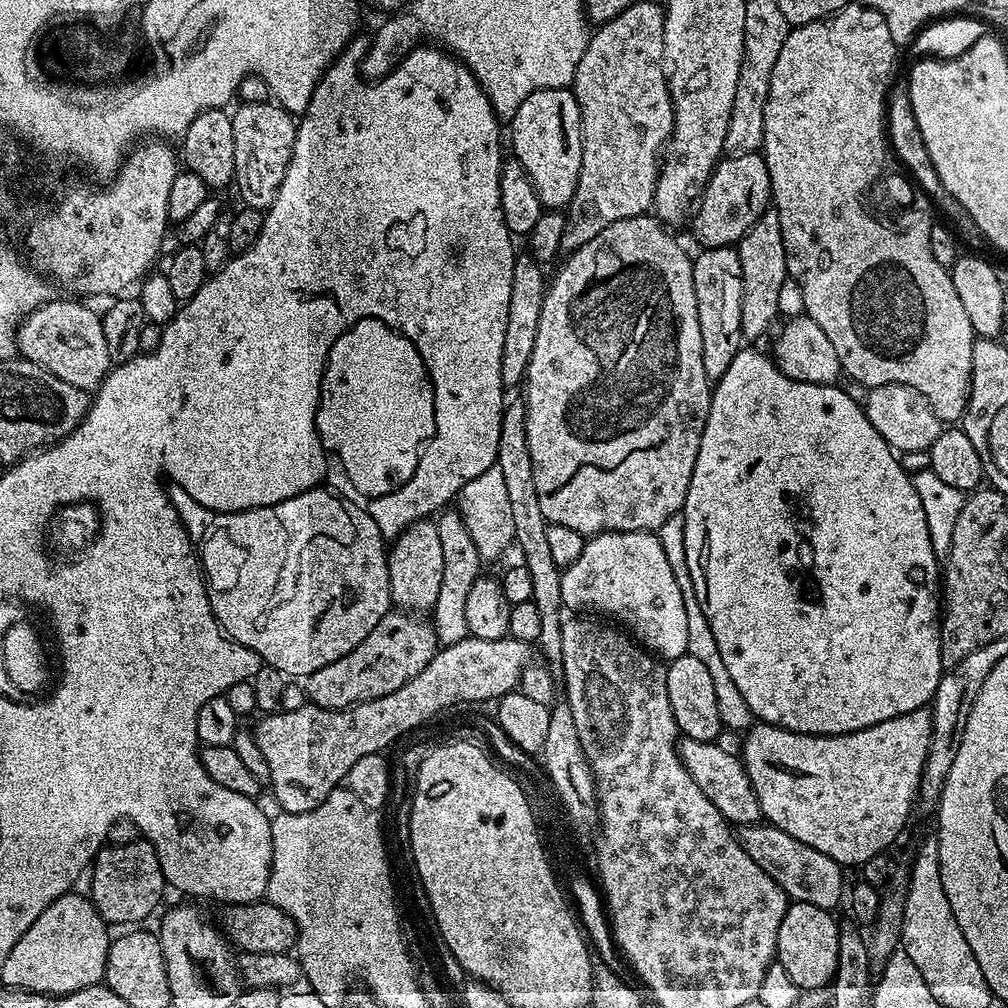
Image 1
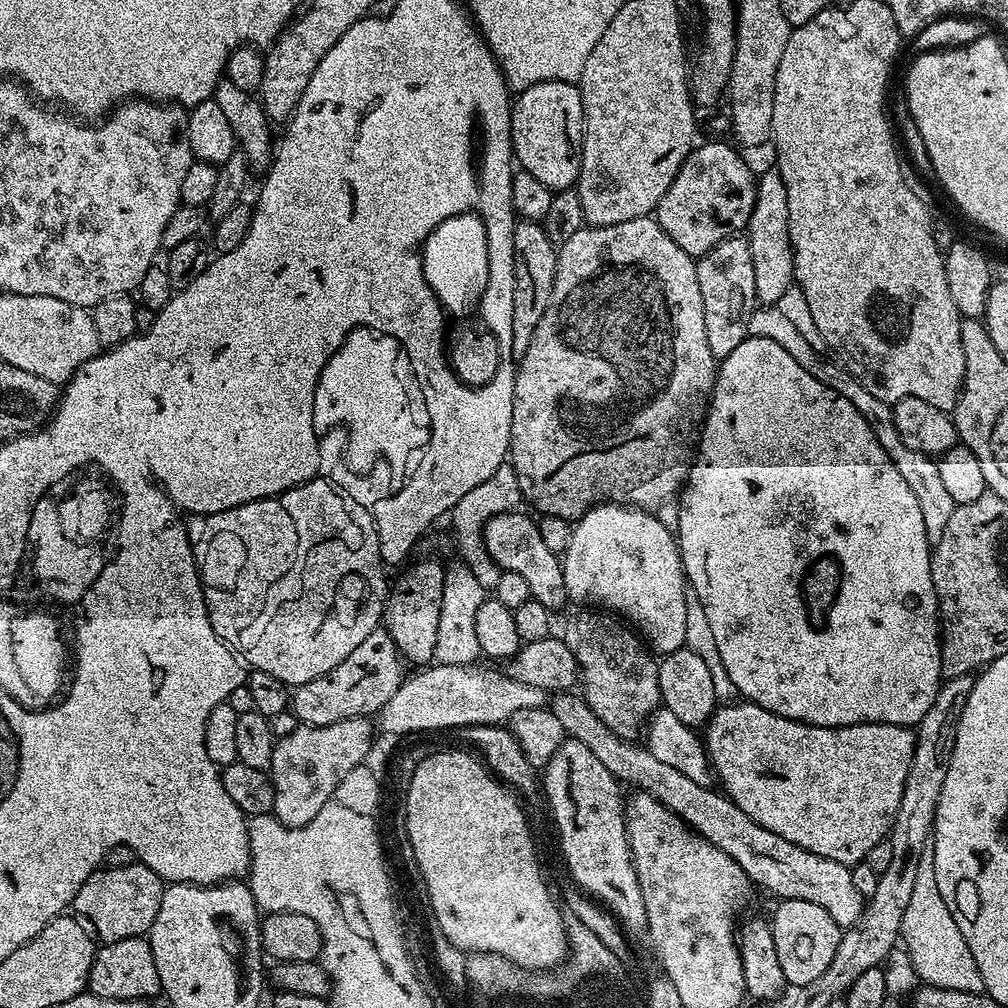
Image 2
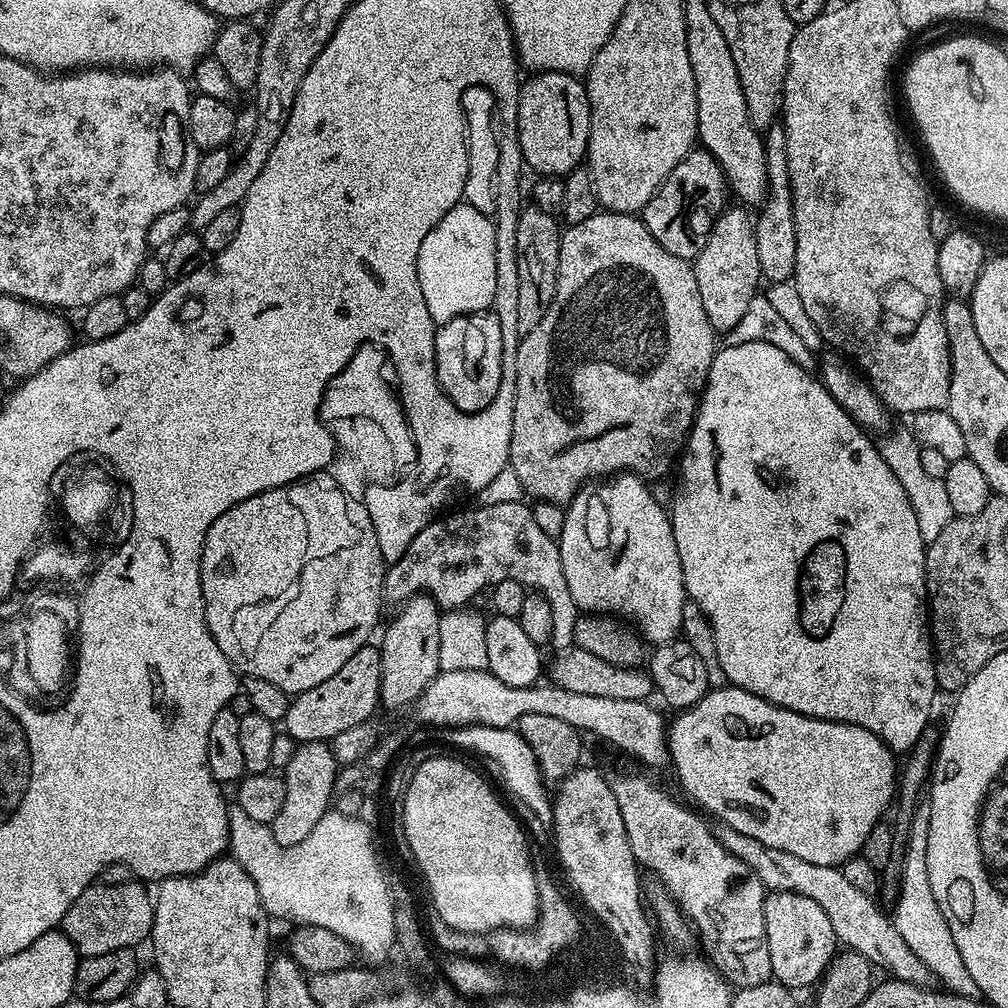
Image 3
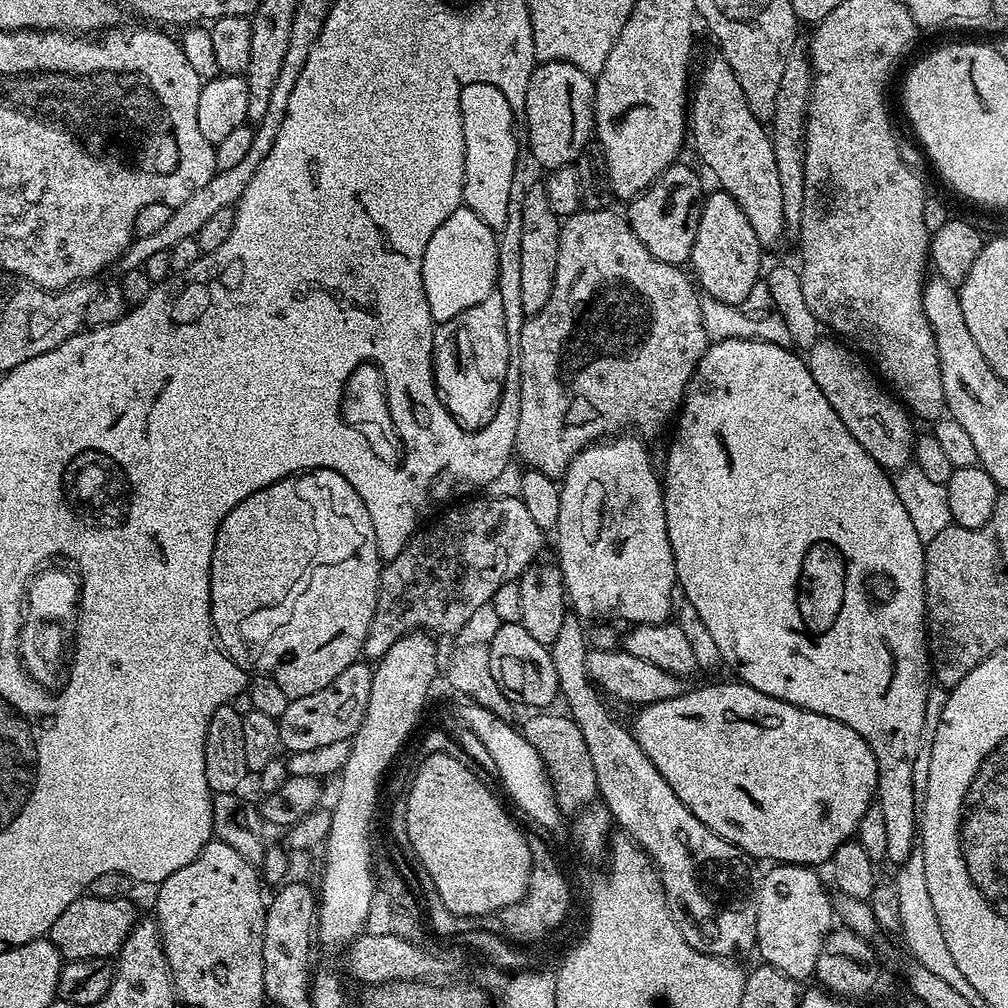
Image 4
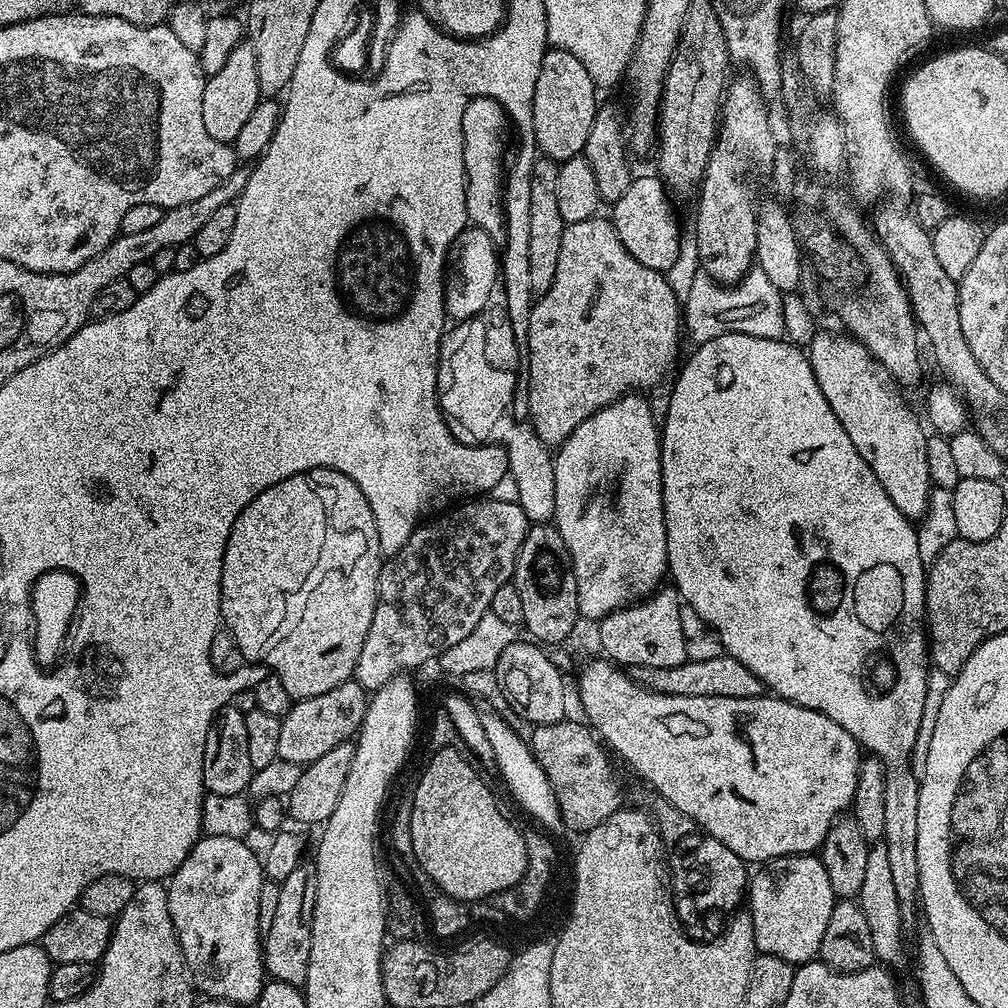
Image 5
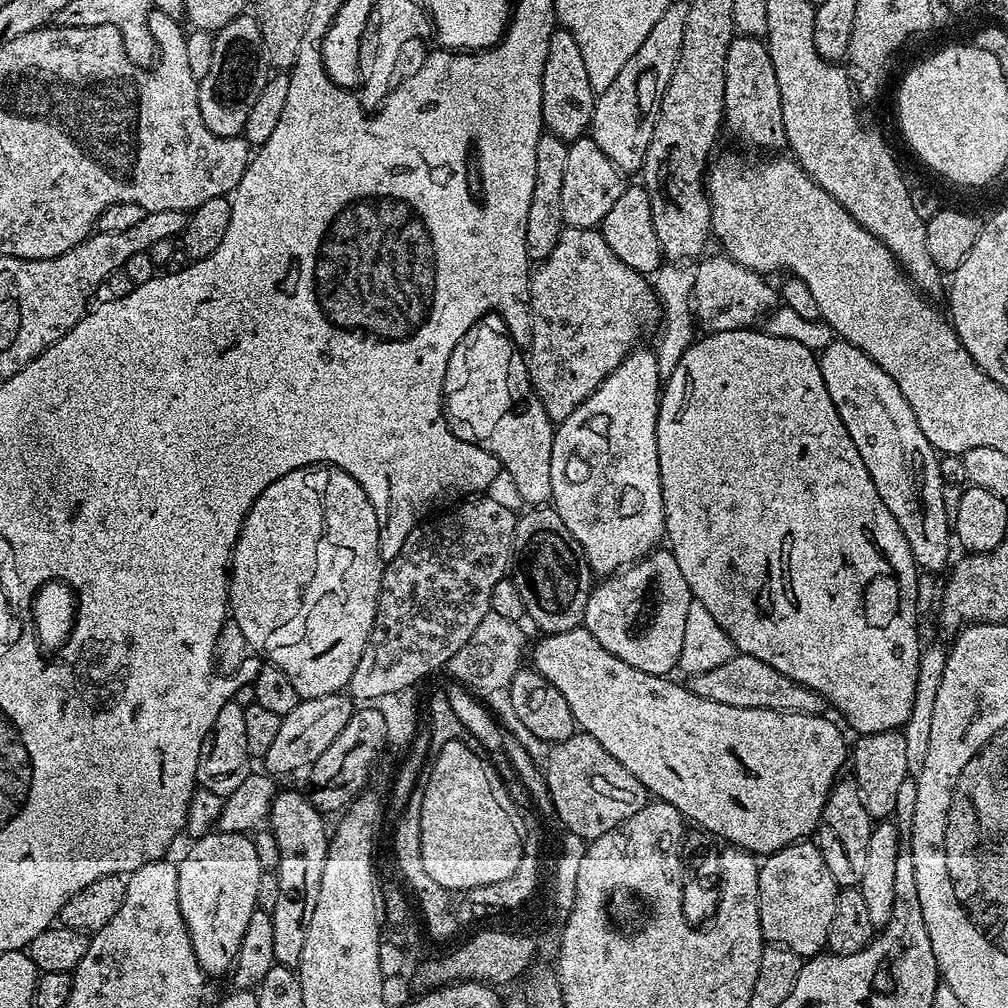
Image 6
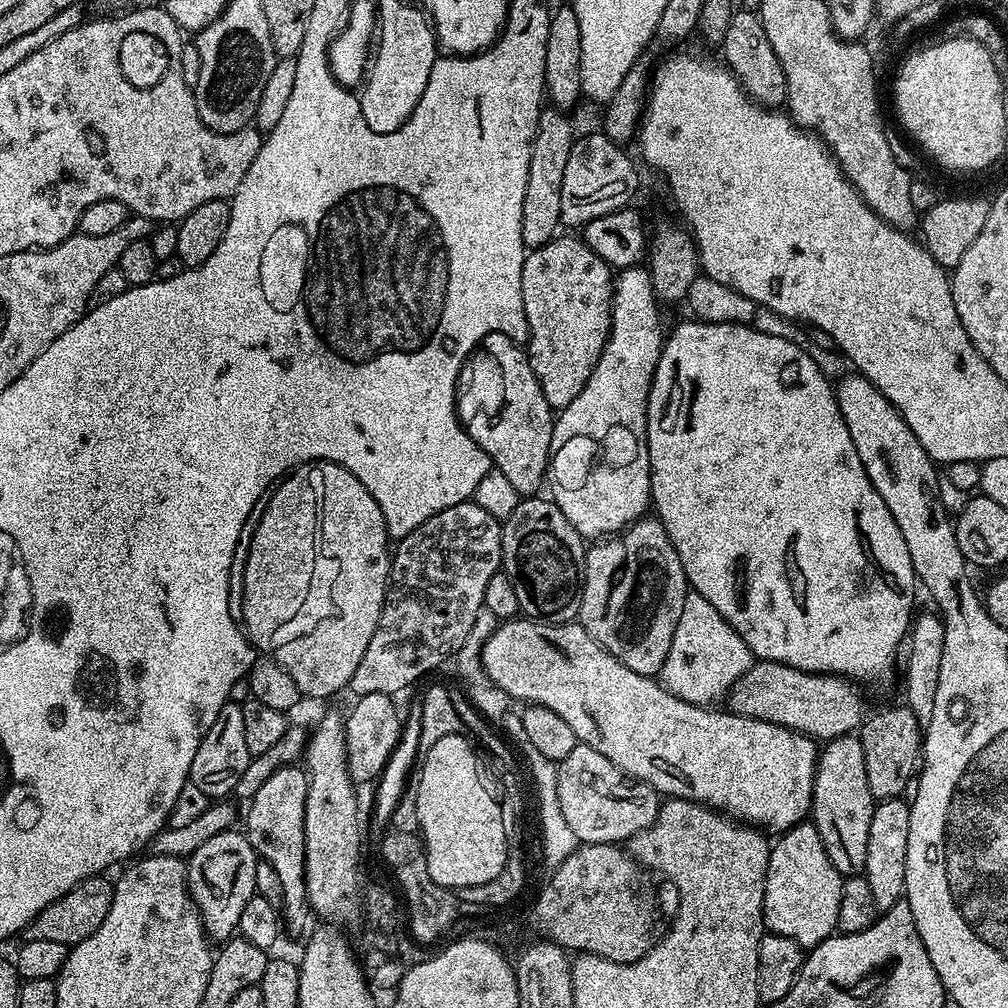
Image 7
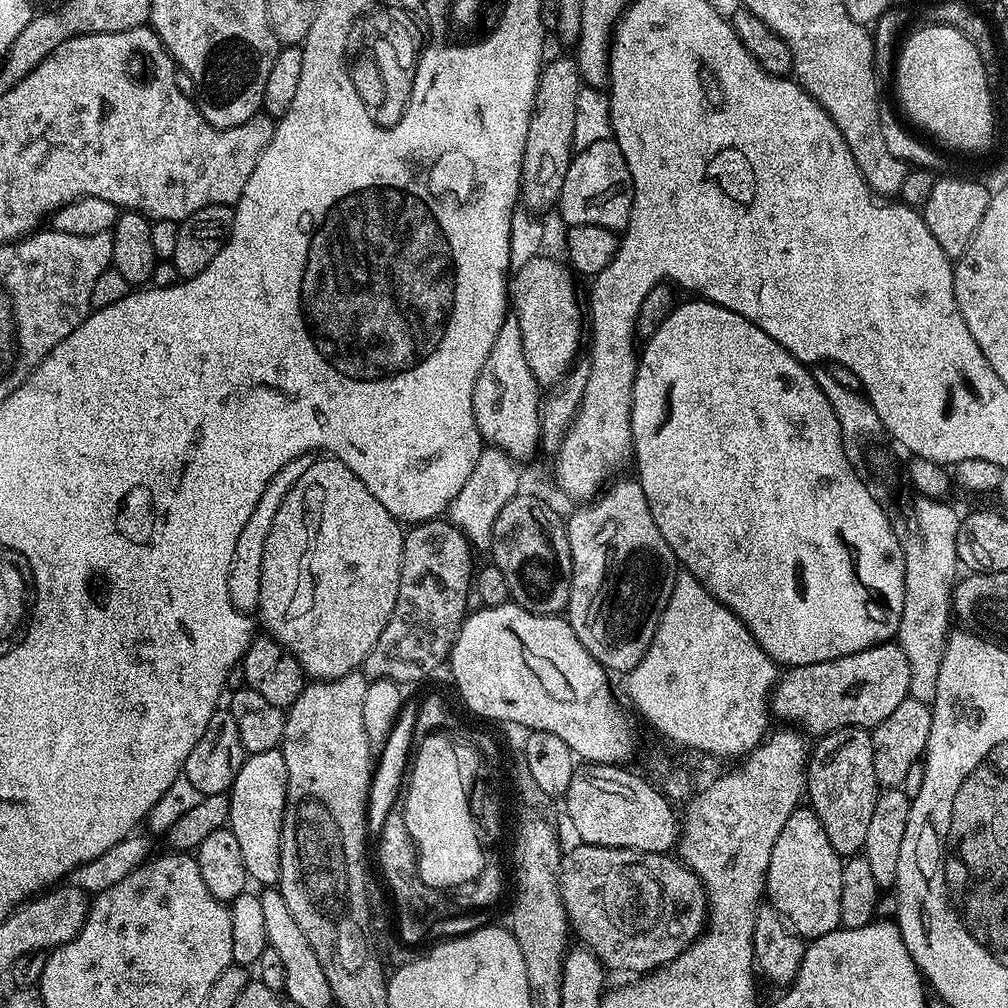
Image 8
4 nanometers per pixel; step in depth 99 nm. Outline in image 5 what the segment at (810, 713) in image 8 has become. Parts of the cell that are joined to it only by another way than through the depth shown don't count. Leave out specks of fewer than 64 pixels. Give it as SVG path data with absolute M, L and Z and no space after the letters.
M721 654L718 658L686 660L676 667L640 667L633 669L633 677L649 691L672 697L722 697L754 698L765 695L766 689L760 679L738 658Z

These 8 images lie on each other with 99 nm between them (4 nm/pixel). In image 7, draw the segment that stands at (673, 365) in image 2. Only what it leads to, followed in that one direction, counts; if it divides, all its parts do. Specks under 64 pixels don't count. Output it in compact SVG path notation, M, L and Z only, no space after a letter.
M561 235L549 244L533 248L525 255L522 266L522 302L528 319L528 361L540 383L542 394L548 407L559 410L570 406L582 386L590 378L598 358L608 341L608 331L612 329L612 293L614 272L608 264L583 239Z

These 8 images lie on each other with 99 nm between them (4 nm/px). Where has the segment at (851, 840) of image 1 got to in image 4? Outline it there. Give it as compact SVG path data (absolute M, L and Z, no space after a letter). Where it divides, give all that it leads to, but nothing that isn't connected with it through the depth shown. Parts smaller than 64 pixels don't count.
M731 682L732 684L708 684L705 688L696 688L685 690L680 696L670 698L668 701L660 701L657 704L649 704L641 707L640 712L636 716L636 728L634 727L634 735L636 741L642 746L642 750L646 754L646 758L650 758L650 762L654 762L654 766L658 770L658 774L662 774L662 778L666 778L666 782L670 782L670 790L674 790L674 794L678 794L681 802L688 807L694 814L694 818L698 818L698 822L702 822L710 830L714 830L714 834L718 834L722 838L726 838L732 843L733 847L741 848L744 855L749 858L757 856L760 860L772 860L768 862L779 862L782 864L803 864L805 866L819 866L826 863L832 854L843 844L849 843L855 837L856 827L862 822L862 818L866 814L866 810L873 807L874 797L876 794L876 783L878 782L878 766L874 754L870 750L870 746L866 746L866 742L858 734L854 734L854 730L850 730L850 726L842 726L842 722L838 722L834 718L826 718L826 714L814 714L805 708L799 708L793 704L782 702L778 698L770 698L766 694L762 694L758 690L754 690L748 684L739 682Z

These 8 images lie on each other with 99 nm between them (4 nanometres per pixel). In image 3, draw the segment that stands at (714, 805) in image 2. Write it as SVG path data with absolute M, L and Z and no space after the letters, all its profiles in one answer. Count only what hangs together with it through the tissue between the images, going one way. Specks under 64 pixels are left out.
M723 826L715 829L716 837L722 842L730 854L734 854L764 883L765 889L773 892L793 892L806 898L814 898L818 906L822 906L826 918L830 918L830 926L834 926L837 941L845 949L862 954L875 966L880 968L893 980L910 982L919 988L927 988L933 983L932 971L902 942L902 934L898 934L895 923L875 903L873 897L862 894L846 879L846 874L839 868L818 866L815 862L806 862L795 854L786 854L786 850L774 850L774 846L762 846L755 838L746 838L746 834L738 834L738 830Z

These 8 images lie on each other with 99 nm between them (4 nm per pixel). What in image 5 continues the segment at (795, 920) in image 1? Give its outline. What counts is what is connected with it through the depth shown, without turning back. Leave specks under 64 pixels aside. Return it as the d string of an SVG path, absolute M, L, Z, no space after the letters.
M819 855L780 856L763 865L760 873L749 879L746 904L754 926L757 953L782 958L793 966L819 957L822 934L830 922L837 897L830 886L826 866Z

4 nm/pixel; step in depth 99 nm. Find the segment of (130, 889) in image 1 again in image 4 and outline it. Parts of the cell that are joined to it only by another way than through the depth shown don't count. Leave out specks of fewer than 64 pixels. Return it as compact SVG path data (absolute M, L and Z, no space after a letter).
M85 894L70 902L62 914L58 914L58 922L50 926L47 939L58 949L65 961L85 960L86 958L112 958L119 953L121 946L138 923L136 908L128 898L112 899Z

